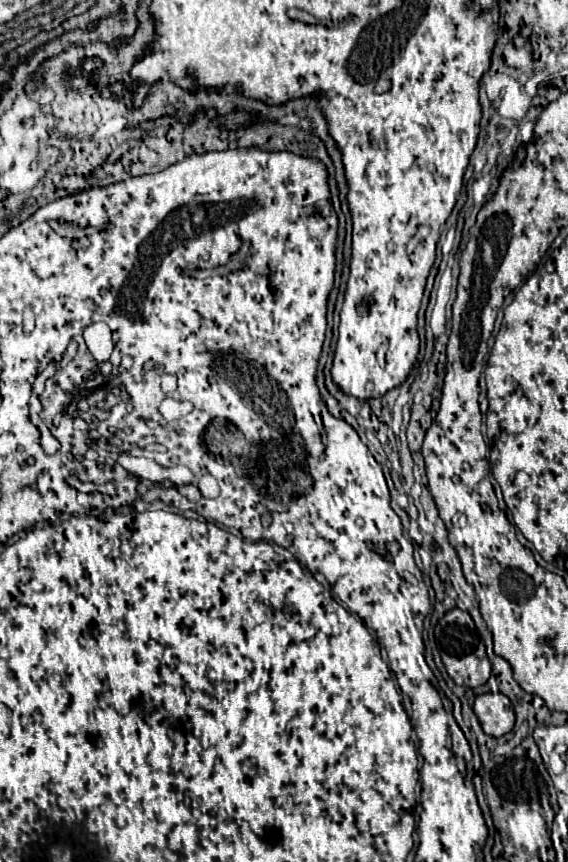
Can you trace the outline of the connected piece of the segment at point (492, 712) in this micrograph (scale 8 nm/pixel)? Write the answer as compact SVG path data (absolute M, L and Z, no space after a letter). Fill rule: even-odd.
M488 692L476 698L474 714L486 734L500 738L508 734L514 726L514 708L506 696L500 692Z

